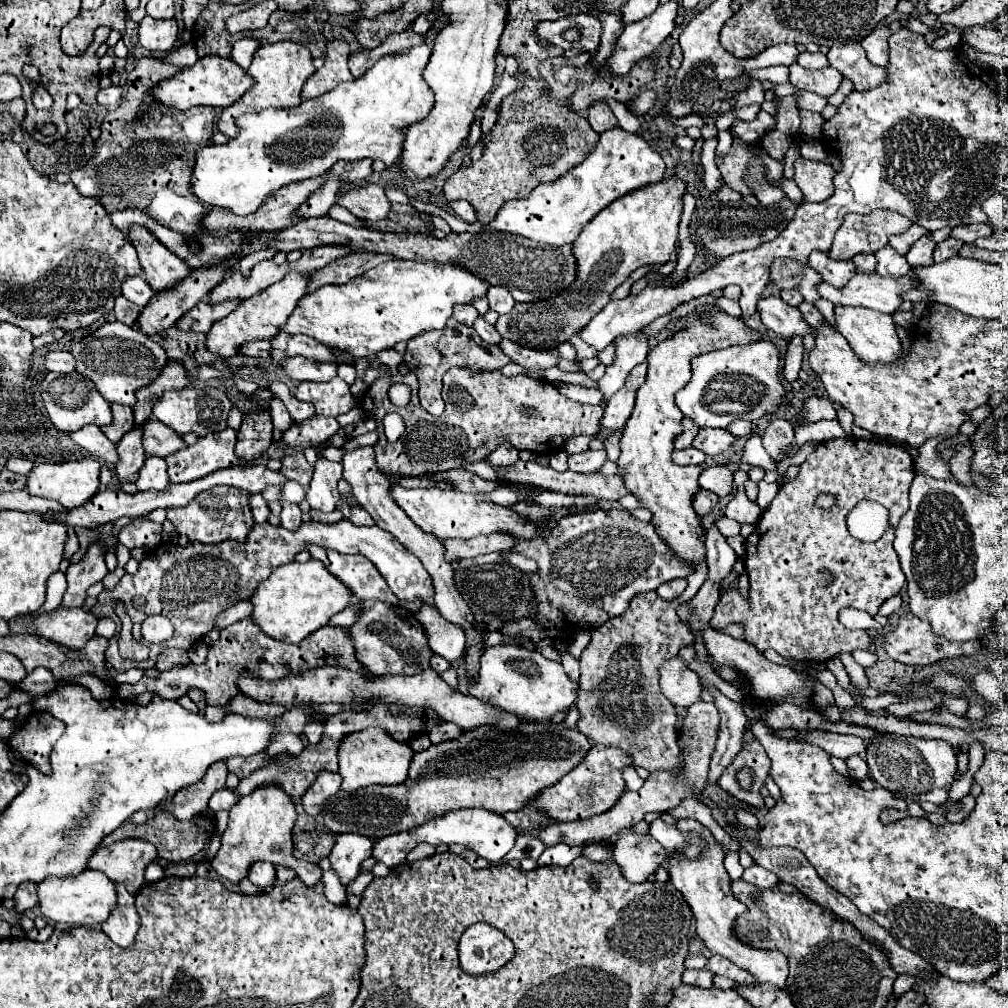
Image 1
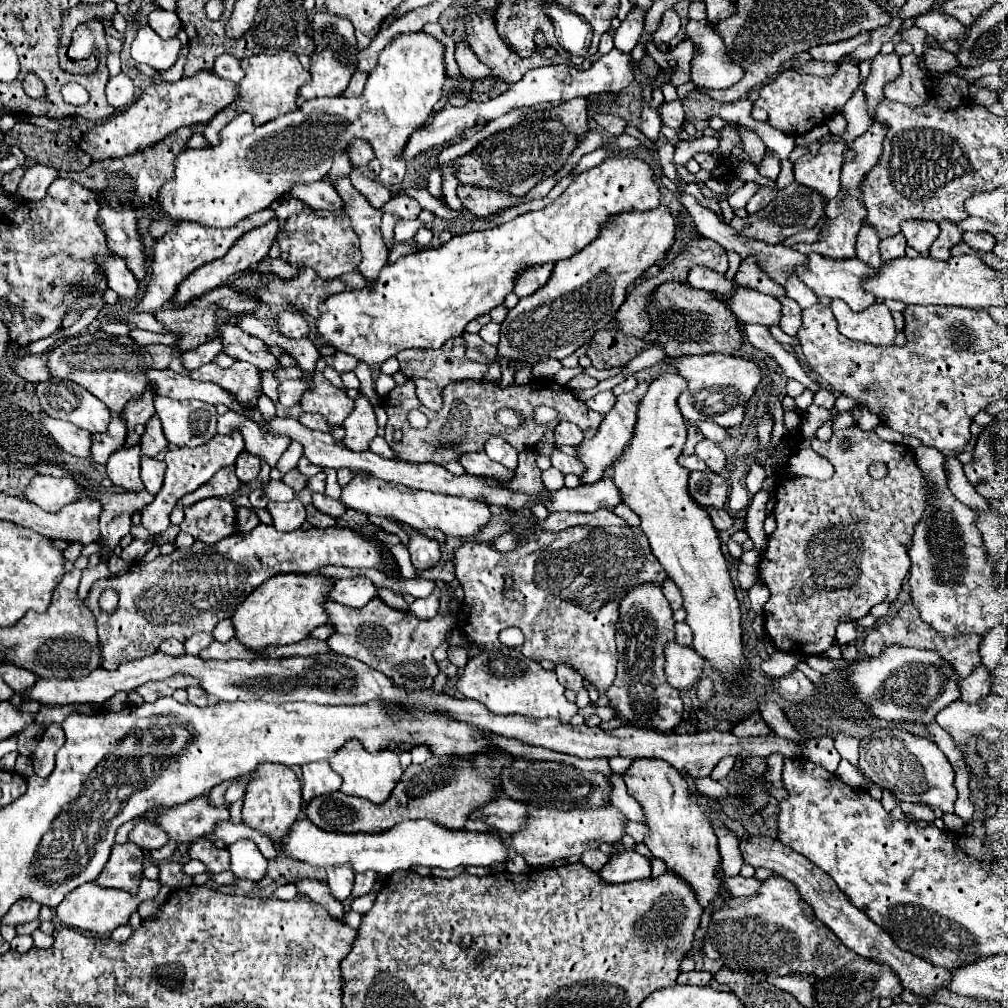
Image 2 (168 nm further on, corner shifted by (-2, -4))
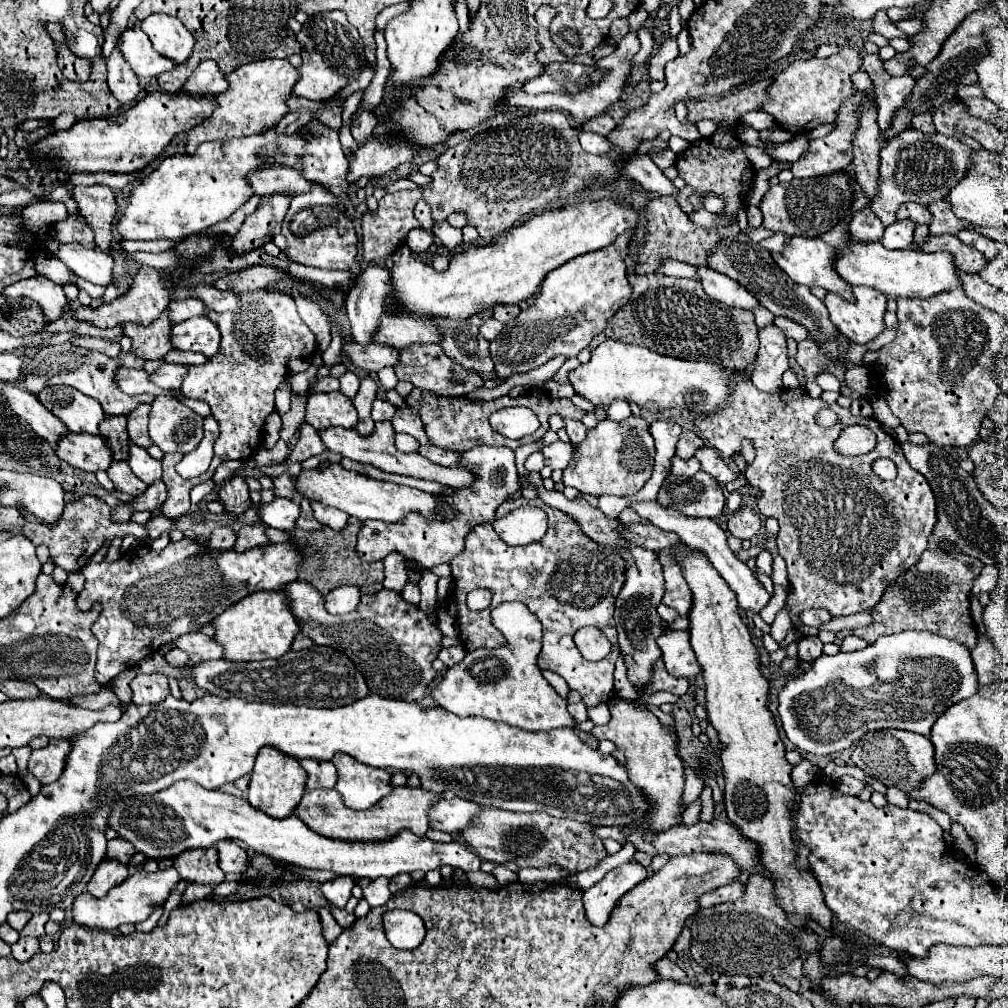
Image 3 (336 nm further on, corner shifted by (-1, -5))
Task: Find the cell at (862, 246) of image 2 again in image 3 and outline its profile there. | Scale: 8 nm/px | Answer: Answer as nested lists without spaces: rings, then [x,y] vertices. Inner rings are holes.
[[[864,206],[854,212],[850,218],[850,234],[860,242],[876,242],[884,234],[884,224],[880,218],[870,210],[870,206]]]

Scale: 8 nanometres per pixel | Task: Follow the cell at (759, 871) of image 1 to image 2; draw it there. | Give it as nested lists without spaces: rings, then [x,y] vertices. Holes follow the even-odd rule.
[[[737,875],[737,877],[723,877],[723,881],[725,881],[725,887],[731,893],[731,897],[753,895],[761,887],[761,881],[757,877],[749,877],[747,879],[743,875]]]

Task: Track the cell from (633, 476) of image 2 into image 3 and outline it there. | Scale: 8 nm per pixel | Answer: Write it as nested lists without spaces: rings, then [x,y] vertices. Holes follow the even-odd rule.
[[[688,546],[684,548],[674,548],[674,552],[680,552],[682,556],[676,556],[680,566],[684,568],[684,578],[694,594],[694,604],[690,610],[690,642],[692,650],[696,652],[696,658],[702,666],[702,678],[706,684],[706,712],[710,724],[718,732],[718,740],[722,742],[722,774],[726,780],[724,788],[724,804],[726,804],[726,814],[730,822],[740,830],[740,834],[752,842],[758,844],[758,864],[762,870],[770,874],[770,880],[774,884],[774,896],[776,904],[788,914],[788,920],[796,928],[808,928],[808,920],[814,920],[822,928],[830,930],[832,928],[832,912],[824,904],[824,894],[820,890],[820,884],[810,868],[800,870],[796,866],[798,854],[792,842],[792,830],[794,830],[794,812],[796,812],[796,786],[792,782],[792,764],[784,758],[786,746],[780,740],[778,728],[776,728],[776,718],[768,708],[768,680],[760,672],[760,652],[752,642],[748,626],[742,622],[738,614],[738,604],[736,604],[736,594],[724,584],[724,578],[704,560],[702,552],[692,552]]]

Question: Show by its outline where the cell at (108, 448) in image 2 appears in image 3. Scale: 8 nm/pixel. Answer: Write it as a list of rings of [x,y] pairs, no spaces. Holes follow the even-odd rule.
[[[68,432],[66,436],[60,438],[56,454],[60,460],[84,472],[106,470],[112,462],[112,452],[104,444],[104,440],[100,440],[100,436],[88,436],[88,434]]]

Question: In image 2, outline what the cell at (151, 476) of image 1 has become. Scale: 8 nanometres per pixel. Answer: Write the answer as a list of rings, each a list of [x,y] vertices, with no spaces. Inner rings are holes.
[[[141,457],[141,481],[151,495],[157,495],[165,475],[165,463],[161,459]]]

